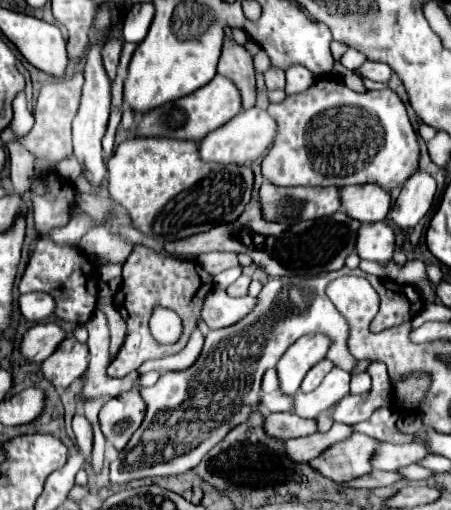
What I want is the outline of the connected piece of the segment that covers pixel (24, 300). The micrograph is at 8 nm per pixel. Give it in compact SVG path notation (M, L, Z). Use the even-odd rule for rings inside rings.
M48 293L20 295L18 305L20 305L22 315L32 323L40 323L42 319L48 319L56 309L56 301Z

